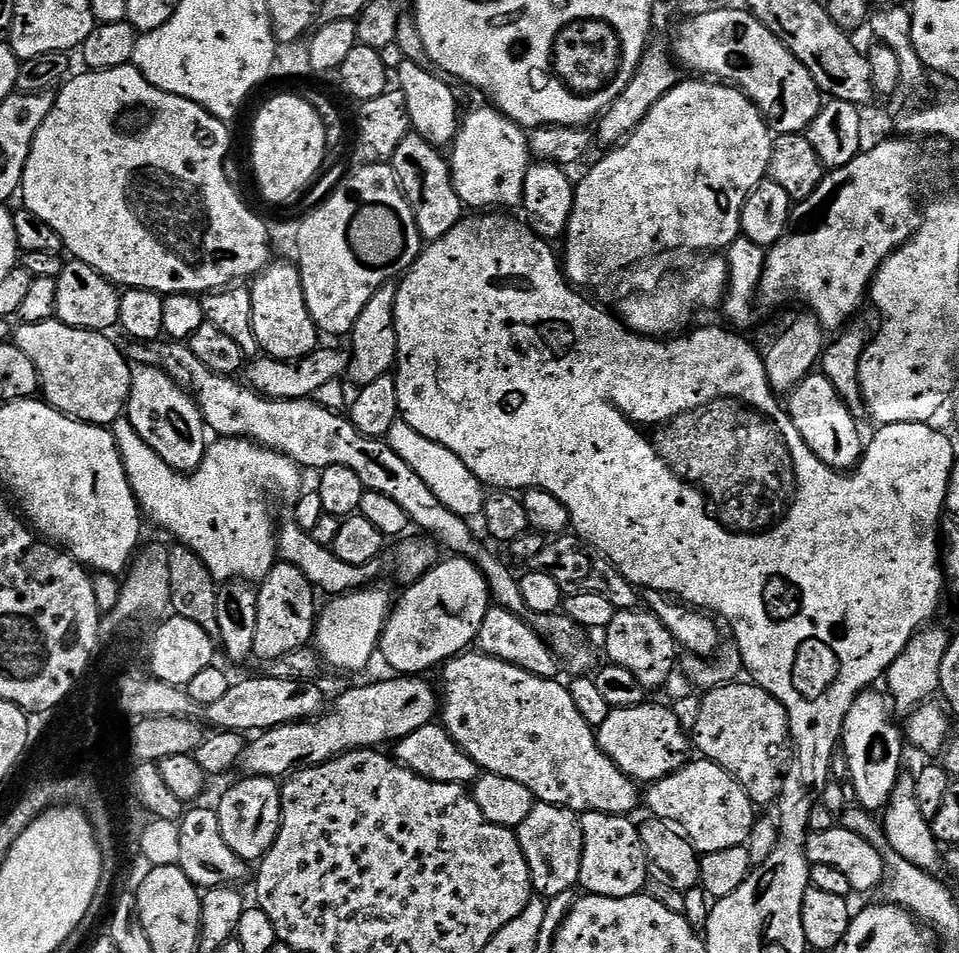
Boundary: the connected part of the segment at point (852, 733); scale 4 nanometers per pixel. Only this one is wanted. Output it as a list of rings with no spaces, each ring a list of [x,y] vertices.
[[[876,690],[858,694],[844,719],[842,737],[842,756],[844,752],[844,764],[852,779],[852,792],[866,811],[876,814],[883,813],[890,802],[892,790],[902,774],[900,763],[904,760],[904,748],[906,749],[901,729],[892,721],[893,711],[885,697],[881,696]]]

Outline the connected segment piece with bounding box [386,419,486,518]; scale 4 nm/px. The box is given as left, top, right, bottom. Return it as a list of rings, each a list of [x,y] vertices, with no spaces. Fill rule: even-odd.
[[[397,419],[396,425],[389,430],[386,443],[402,462],[406,462],[406,466],[410,466],[410,470],[414,470],[414,474],[418,474],[418,478],[422,478],[422,482],[426,482],[426,486],[430,486],[430,490],[434,490],[434,498],[438,498],[442,506],[465,518],[479,517],[483,513],[485,485],[468,469],[466,462],[458,458],[458,454],[446,450],[446,446],[438,446],[438,442],[430,442],[430,438],[422,438],[414,426],[402,419]]]

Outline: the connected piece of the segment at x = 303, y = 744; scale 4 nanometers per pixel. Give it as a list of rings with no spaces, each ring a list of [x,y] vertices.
[[[400,674],[396,680],[380,680],[377,684],[364,684],[361,688],[348,688],[336,700],[336,705],[329,707],[323,714],[302,720],[298,724],[283,724],[277,728],[261,731],[256,740],[247,745],[242,761],[243,771],[249,776],[271,776],[284,778],[297,771],[301,766],[321,764],[333,760],[343,752],[353,752],[356,748],[371,748],[391,745],[393,742],[406,738],[406,734],[414,734],[414,730],[422,730],[422,726],[433,723],[438,716],[438,692],[435,687],[427,684],[427,679],[416,674]]]

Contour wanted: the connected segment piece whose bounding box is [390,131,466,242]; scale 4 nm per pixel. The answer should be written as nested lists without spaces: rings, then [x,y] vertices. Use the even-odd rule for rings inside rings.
[[[409,131],[408,136],[402,138],[402,142],[398,142],[398,150],[394,150],[390,167],[414,214],[414,222],[420,231],[421,241],[438,240],[446,234],[450,234],[450,230],[454,230],[454,226],[458,226],[466,209],[454,190],[452,170],[441,149],[426,142],[426,138],[422,138],[417,132]]]

